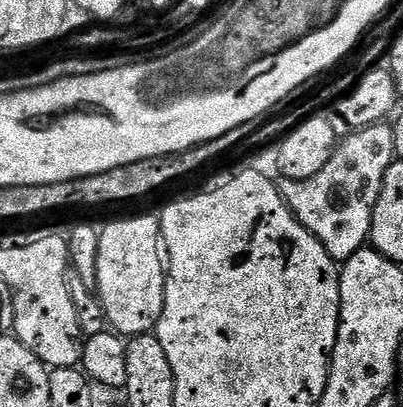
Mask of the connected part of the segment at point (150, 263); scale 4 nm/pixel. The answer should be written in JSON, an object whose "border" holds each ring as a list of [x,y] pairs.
{"border":[[[153,214],[139,215],[136,219],[115,219],[107,228],[99,231],[99,256],[96,259],[97,295],[103,302],[103,311],[120,336],[134,337],[154,332],[163,312],[167,269],[165,255],[161,250],[161,232],[158,218]]]}

